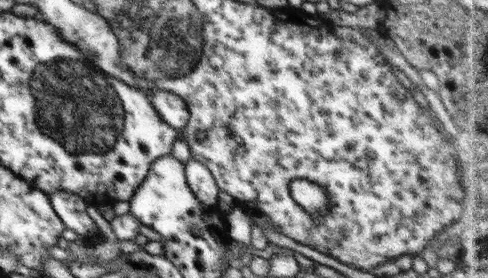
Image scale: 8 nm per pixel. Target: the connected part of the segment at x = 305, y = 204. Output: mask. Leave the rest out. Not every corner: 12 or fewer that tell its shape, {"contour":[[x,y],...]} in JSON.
{"contour":[[291,181],[293,201],[317,219],[329,213],[323,186],[313,181]]}

